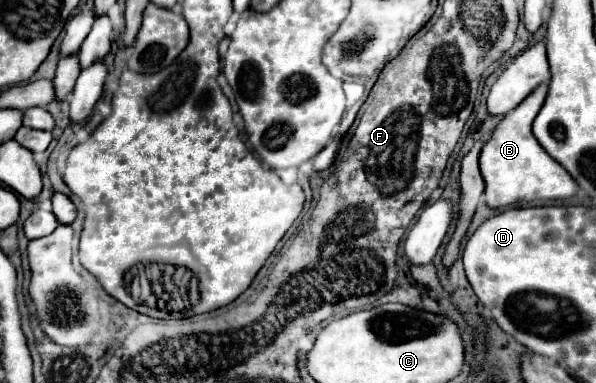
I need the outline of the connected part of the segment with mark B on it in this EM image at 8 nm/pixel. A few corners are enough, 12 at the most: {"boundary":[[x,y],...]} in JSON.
{"boundary":[[548,86],[480,154],[486,204],[568,200],[576,180],[532,134]]}

